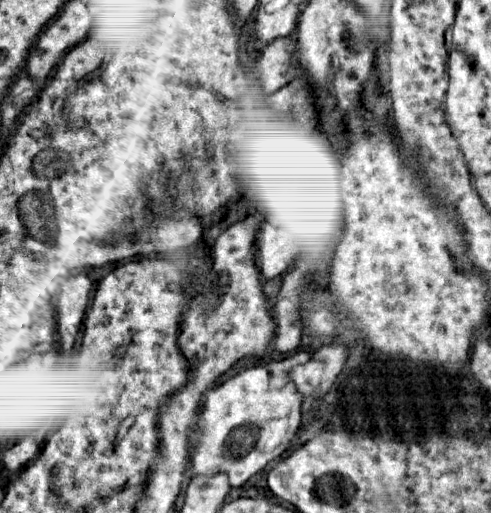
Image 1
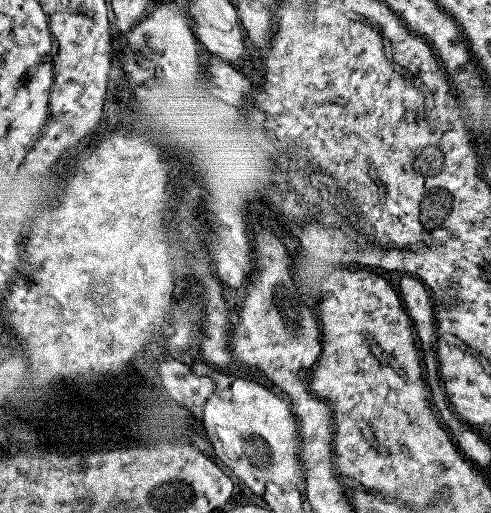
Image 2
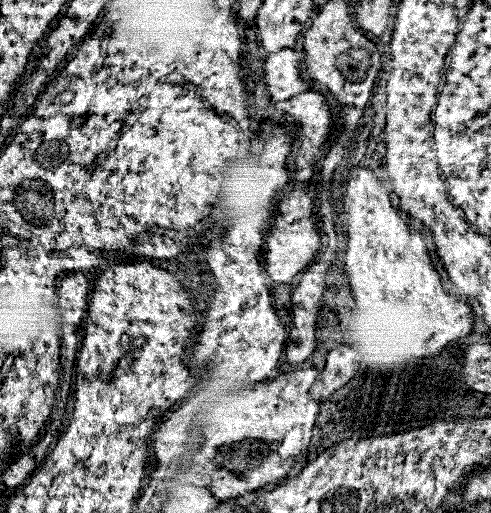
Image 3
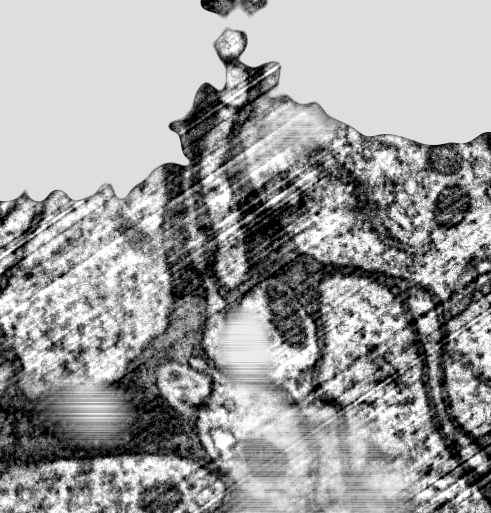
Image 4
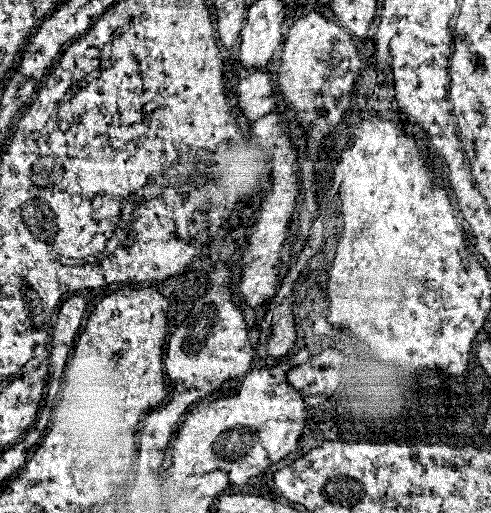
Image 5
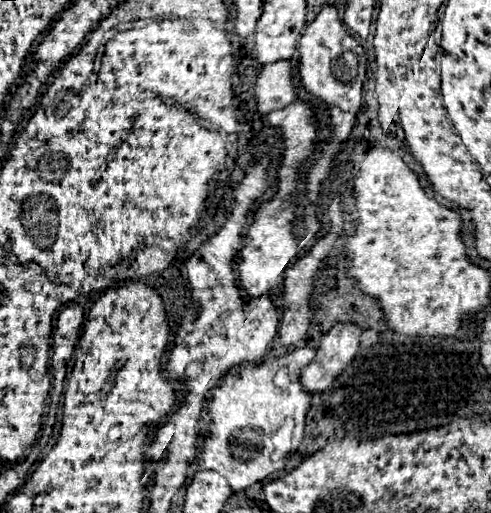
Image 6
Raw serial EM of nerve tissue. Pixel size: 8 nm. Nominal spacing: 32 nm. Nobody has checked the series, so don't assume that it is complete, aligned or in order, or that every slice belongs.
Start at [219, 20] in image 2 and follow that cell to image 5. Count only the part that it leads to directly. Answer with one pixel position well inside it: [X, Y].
[263, 31]

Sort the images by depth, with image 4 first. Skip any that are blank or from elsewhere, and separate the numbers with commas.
4, 5, 2, 1, 6, 3

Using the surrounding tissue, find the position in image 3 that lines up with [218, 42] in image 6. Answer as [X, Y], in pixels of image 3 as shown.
[224, 25]

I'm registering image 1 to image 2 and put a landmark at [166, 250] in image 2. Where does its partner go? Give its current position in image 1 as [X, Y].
[335, 250]

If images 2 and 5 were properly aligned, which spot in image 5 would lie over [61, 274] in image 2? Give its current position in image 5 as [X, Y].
[432, 259]

